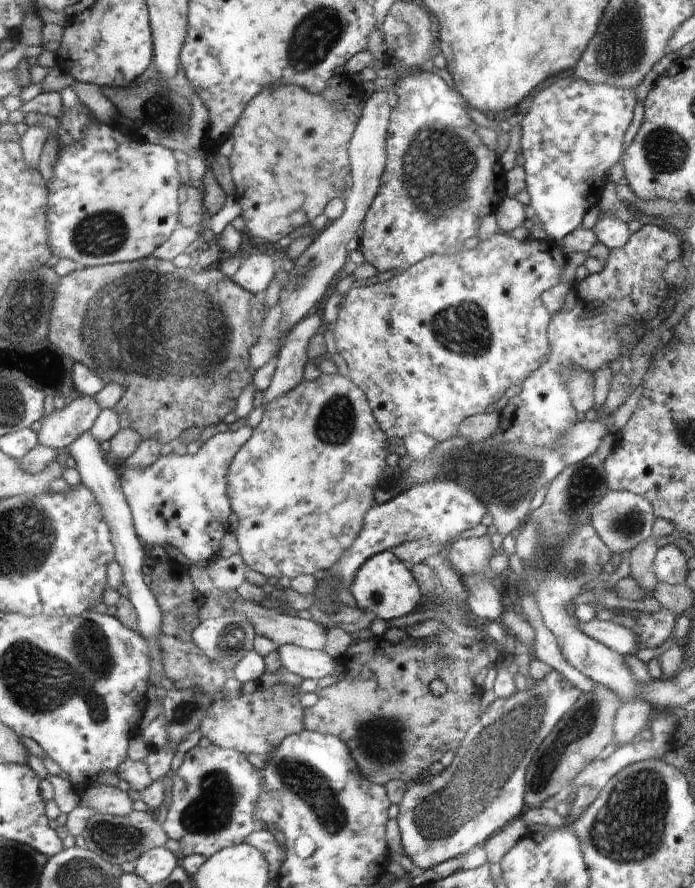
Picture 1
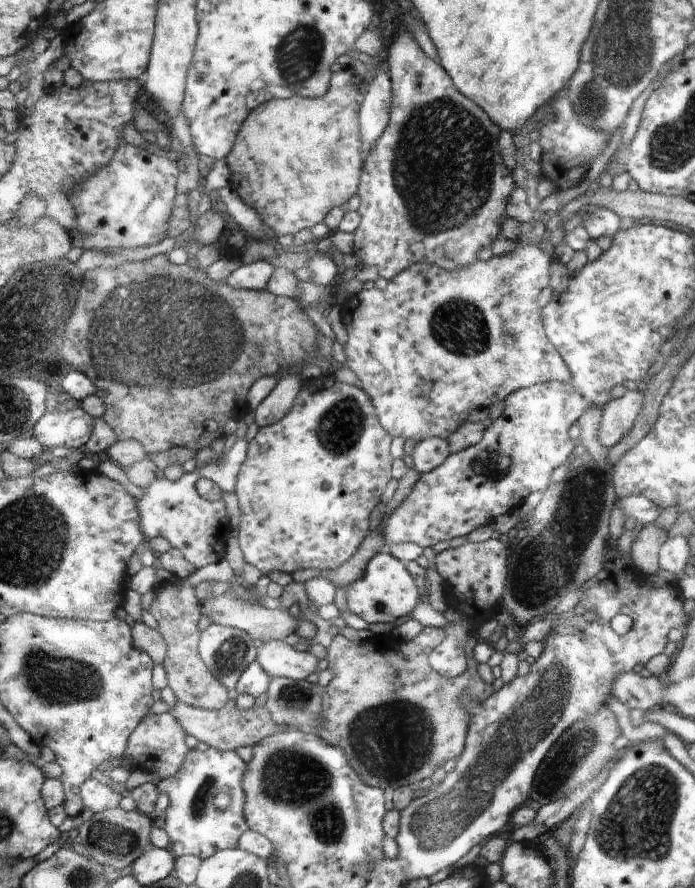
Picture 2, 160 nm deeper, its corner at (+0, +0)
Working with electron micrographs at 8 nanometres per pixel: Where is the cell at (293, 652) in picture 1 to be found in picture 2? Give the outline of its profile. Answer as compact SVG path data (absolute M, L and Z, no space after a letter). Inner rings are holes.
M270 639L257 649L256 661L261 664L264 672L270 678L284 677L295 681L307 680L308 676L314 671L318 672L319 660L316 656L309 653L305 647L295 647L288 645L283 639Z

